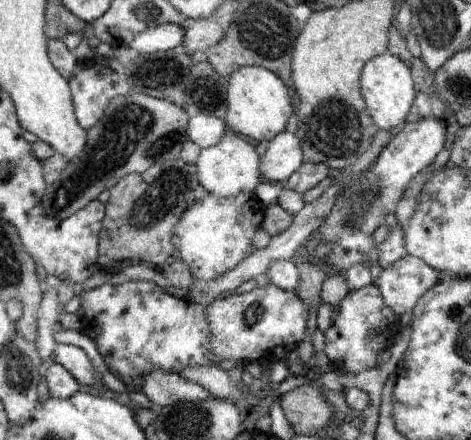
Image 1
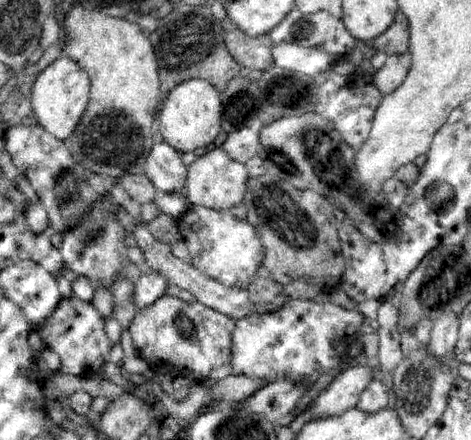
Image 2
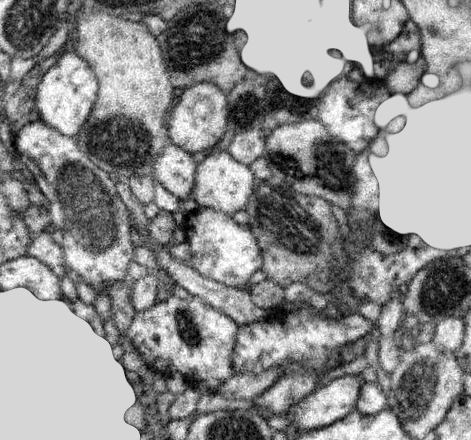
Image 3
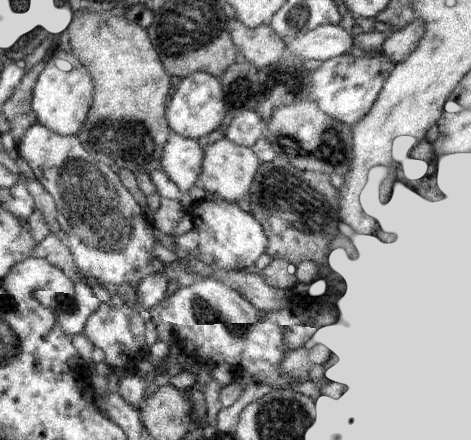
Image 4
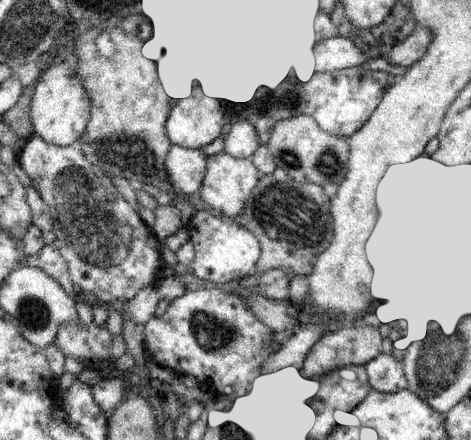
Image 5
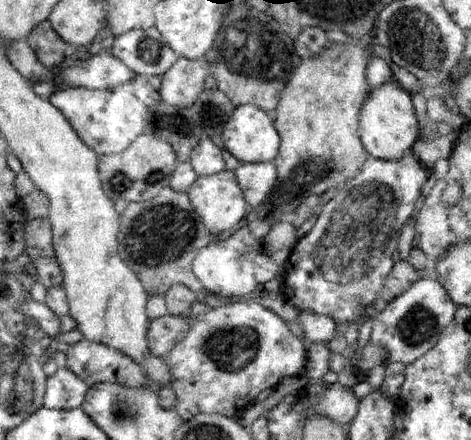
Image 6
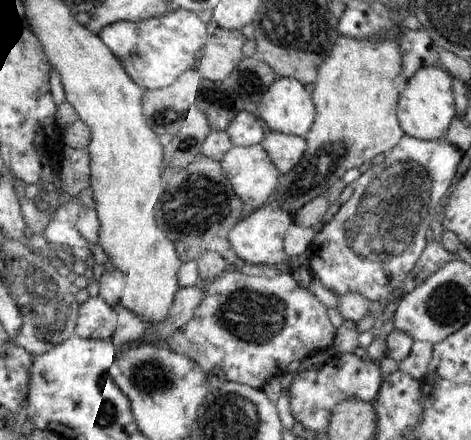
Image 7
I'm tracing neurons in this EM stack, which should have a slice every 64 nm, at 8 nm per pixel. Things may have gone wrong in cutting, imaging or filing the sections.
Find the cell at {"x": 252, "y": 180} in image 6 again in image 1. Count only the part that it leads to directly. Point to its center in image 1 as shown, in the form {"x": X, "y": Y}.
{"x": 283, "y": 157}

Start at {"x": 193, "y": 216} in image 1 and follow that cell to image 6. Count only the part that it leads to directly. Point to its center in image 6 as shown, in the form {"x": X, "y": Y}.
{"x": 224, "y": 269}

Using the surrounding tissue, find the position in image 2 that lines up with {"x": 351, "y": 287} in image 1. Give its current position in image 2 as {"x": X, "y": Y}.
{"x": 89, "y": 294}

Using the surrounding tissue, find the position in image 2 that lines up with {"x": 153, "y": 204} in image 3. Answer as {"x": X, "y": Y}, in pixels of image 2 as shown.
{"x": 147, "y": 205}

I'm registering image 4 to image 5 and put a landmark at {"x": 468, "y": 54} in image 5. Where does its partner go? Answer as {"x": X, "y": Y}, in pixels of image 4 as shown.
{"x": 467, "y": 41}

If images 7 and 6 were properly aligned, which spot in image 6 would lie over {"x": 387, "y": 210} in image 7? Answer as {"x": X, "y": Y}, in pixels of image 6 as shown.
{"x": 356, "y": 234}

